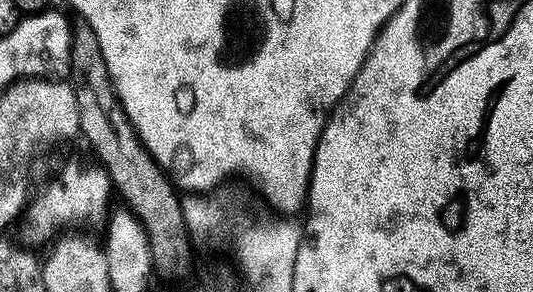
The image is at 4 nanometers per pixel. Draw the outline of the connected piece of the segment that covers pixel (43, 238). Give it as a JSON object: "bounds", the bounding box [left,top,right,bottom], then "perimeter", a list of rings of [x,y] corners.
{"bounds":[21,162,112,244],"perimeter":[[[97,162],[70,163],[62,171],[62,176],[55,183],[46,187],[43,195],[38,195],[29,200],[24,214],[21,216],[21,238],[27,244],[49,244],[59,233],[67,229],[86,229],[89,223],[101,224],[107,218],[111,210],[110,195],[112,196],[112,184],[110,174]]]}

